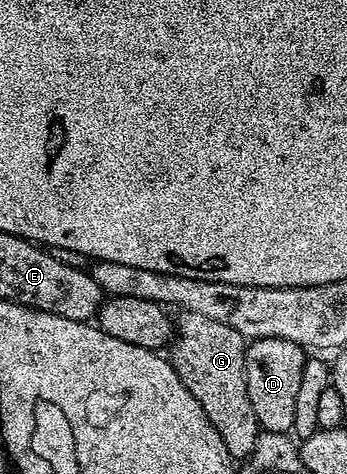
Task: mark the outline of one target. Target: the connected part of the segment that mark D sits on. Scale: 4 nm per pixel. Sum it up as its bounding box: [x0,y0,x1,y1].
[246,338,307,433]

